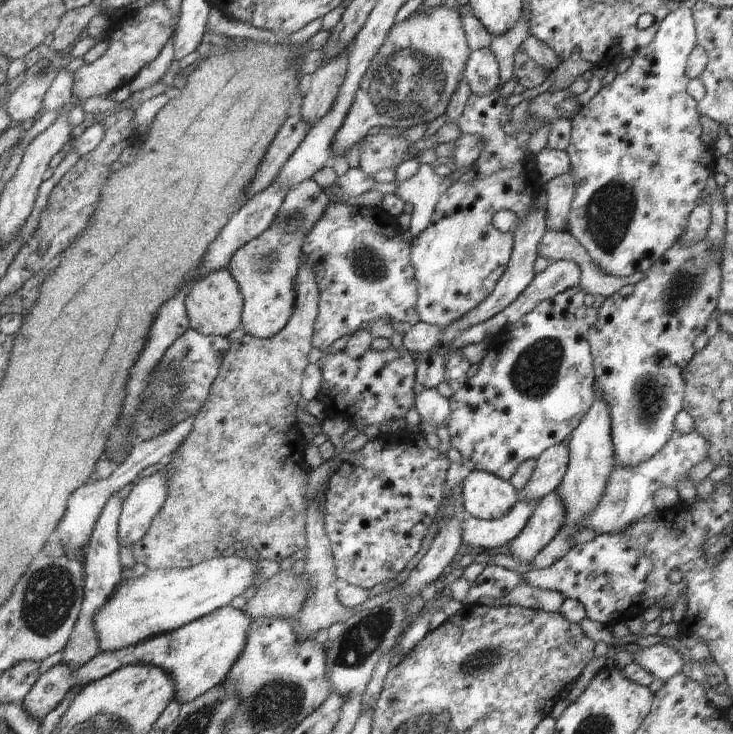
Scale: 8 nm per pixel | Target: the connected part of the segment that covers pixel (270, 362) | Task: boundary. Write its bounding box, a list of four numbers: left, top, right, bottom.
[133,262,320,569]

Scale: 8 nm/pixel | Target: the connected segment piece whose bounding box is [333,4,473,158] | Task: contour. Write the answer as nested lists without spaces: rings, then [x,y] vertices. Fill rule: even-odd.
[[[441,4],[425,13],[414,12],[403,22],[395,23],[385,44],[381,46],[377,56],[371,60],[371,66],[365,73],[365,78],[361,80],[361,88],[355,96],[355,102],[353,102],[341,130],[335,135],[333,158],[337,156],[345,158],[350,149],[357,142],[363,141],[374,129],[394,127],[405,130],[425,124],[425,122],[429,124],[435,118],[443,116],[448,111],[452,96],[456,94],[456,90],[460,86],[472,51],[464,29],[461,11],[457,8],[448,8]]]

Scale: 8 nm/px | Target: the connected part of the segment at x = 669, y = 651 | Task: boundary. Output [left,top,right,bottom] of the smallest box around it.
[631,644,683,680]

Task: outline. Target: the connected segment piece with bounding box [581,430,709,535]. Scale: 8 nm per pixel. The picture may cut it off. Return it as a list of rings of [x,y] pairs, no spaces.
[[[673,431],[671,438],[663,444],[663,448],[650,456],[649,460],[637,464],[637,466],[613,466],[609,476],[607,476],[607,484],[605,492],[601,494],[600,503],[591,515],[585,516],[581,523],[583,528],[593,530],[599,534],[613,534],[613,532],[621,532],[626,526],[641,520],[643,516],[655,510],[653,505],[653,492],[662,486],[667,488],[675,488],[677,480],[686,478],[687,472],[701,460],[705,459],[705,454],[709,450],[709,444],[697,436],[695,431],[689,433],[678,433]]]

